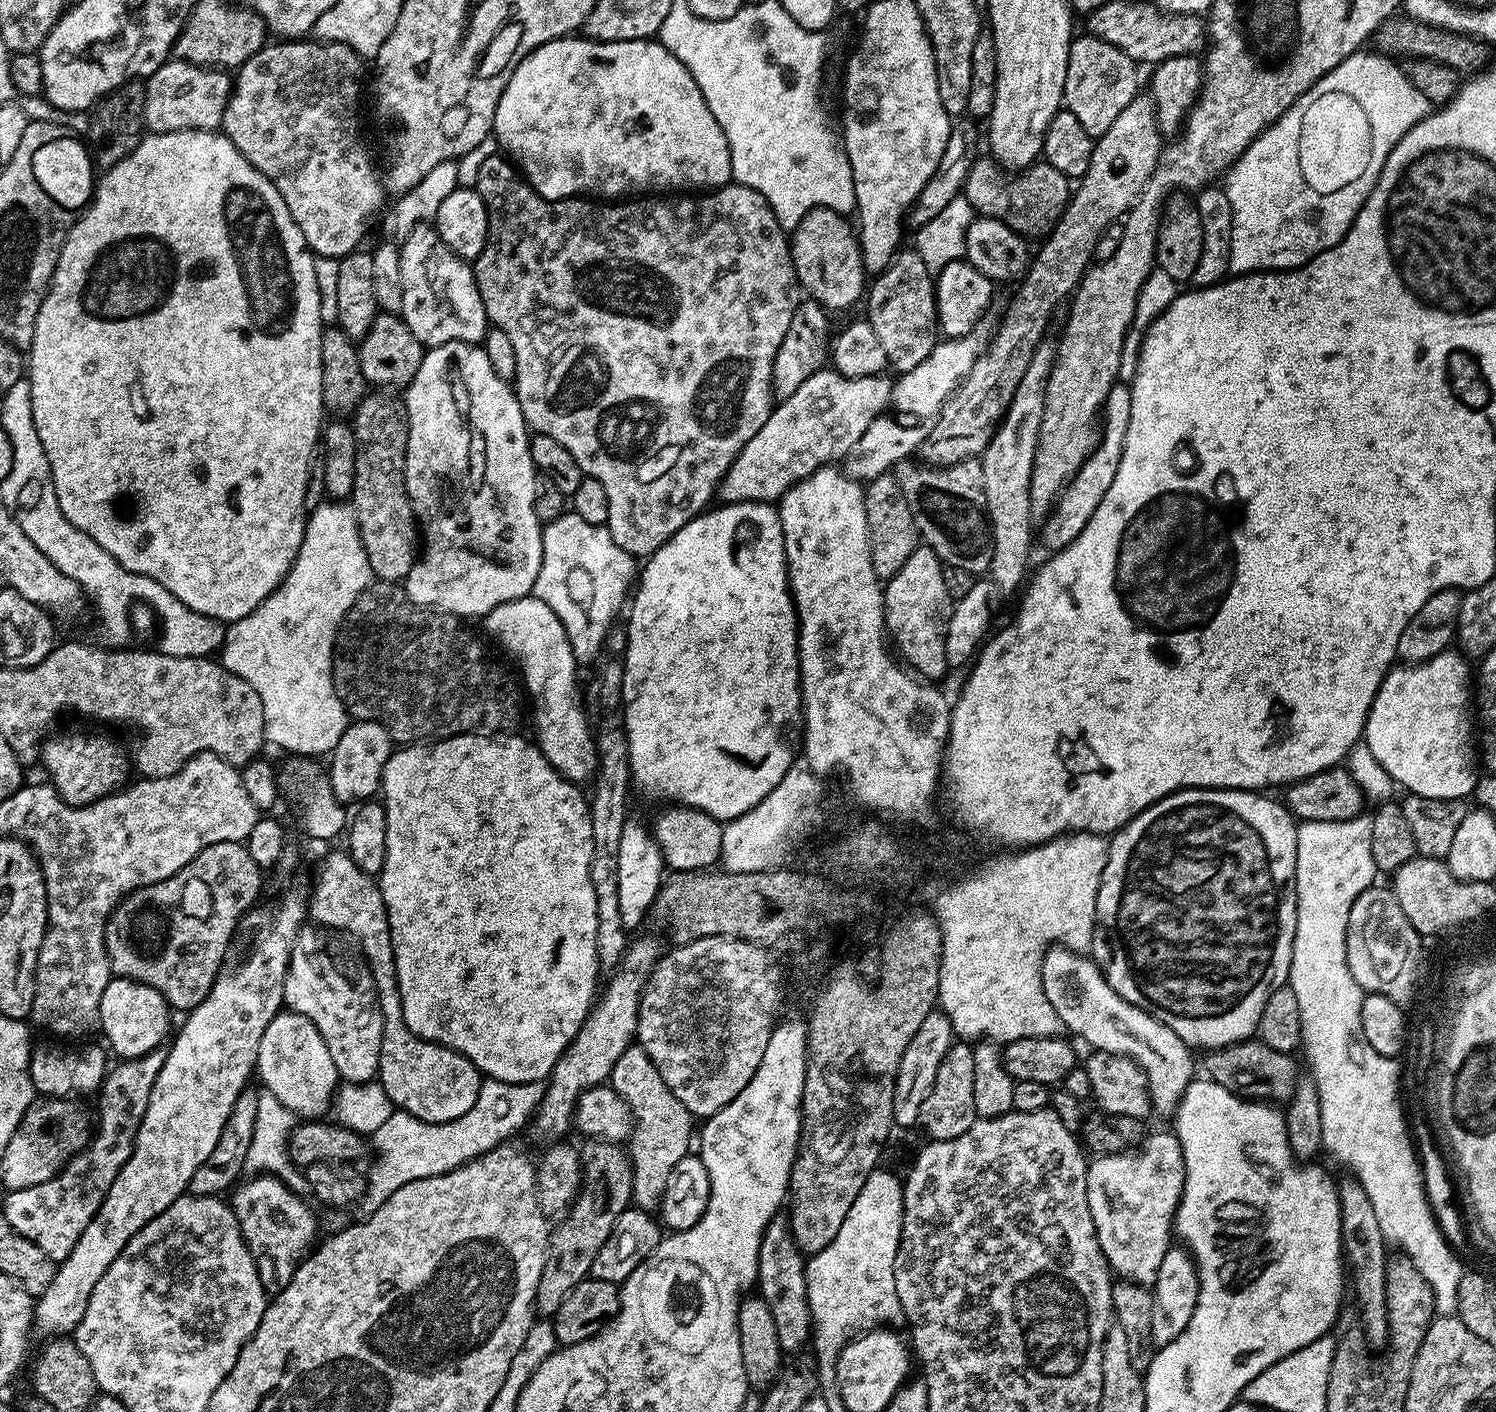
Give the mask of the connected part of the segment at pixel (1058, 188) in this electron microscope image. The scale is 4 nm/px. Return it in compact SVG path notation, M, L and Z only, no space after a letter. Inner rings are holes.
M973 159L965 176L962 195L970 202L973 213L994 218L1025 238L1047 233L1069 202L1070 177L1043 162L1031 164L1013 174L1001 168L995 159L987 159Z

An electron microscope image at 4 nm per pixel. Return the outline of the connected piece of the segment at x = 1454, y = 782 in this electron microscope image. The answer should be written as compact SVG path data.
M1445 650L1428 660L1408 662L1400 666L1404 668L1399 668L1399 666L1389 668L1388 673L1384 676L1384 681L1380 683L1379 690L1376 691L1376 697L1368 711L1368 720L1364 723L1362 740L1363 743L1368 743L1373 758L1384 767L1384 772L1390 779L1397 780L1402 787L1408 788L1404 790L1414 796L1442 798L1443 800L1464 800L1473 795L1478 779L1478 772L1472 769L1472 752L1474 756L1474 676L1473 673L1468 673L1467 662L1469 663L1469 661L1459 651L1456 651L1457 653L1452 651Z

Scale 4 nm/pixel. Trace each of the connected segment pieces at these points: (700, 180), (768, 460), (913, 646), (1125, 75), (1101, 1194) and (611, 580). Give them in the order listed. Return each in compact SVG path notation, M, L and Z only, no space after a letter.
M561 38L551 40L536 48L516 67L510 82L506 82L506 90L502 90L502 98L496 107L492 131L505 153L512 152L511 159L518 165L528 185L542 198L547 200L566 200L569 198L632 198L635 192L644 194L664 194L667 188L700 188L696 190L715 190L724 187L732 180L732 159L726 142L726 134L722 126L710 114L710 106L706 106L706 98L702 90L698 90L698 82L666 50L666 46L651 40L623 40L622 42L606 42L591 38Z
M819 370L812 377L806 378L799 386L794 394L790 394L785 400L780 400L773 407L772 413L763 423L762 430L758 430L758 434L754 434L754 438L750 438L750 442L746 442L746 446L742 446L742 450L738 454L738 458L734 458L734 462L730 466L730 470L724 479L719 481L718 496L719 499L726 504L741 504L747 500L759 500L761 502L776 502L784 495L788 489L793 488L800 480L804 480L810 474L814 474L819 468L831 465L833 462L843 461L850 449L858 442L858 438L862 438L862 434L866 434L866 430L870 426L870 422L874 422L878 417L885 415L886 409L889 407L892 398L893 381L887 380L887 375L877 374L875 376L844 376L841 372L835 370Z
M918 546L910 558L906 558L906 566L890 577L884 588L884 627L887 635L899 659L917 677L928 682L940 682L944 672L949 671L946 634L952 617L953 600L946 594L945 583L942 582L944 567L932 548Z
M1091 34L1077 35L1068 47L1068 65L1066 66L1066 82L1064 83L1063 107L1078 123L1086 129L1086 134L1094 138L1106 134L1110 130L1114 118L1130 106L1130 102L1138 95L1136 88L1136 71L1138 65L1131 60L1118 46L1110 46L1102 38Z
M1171 1131L1156 1132L1153 1136L1151 1133L1145 1135L1139 1146L1131 1148L1128 1152L1119 1152L1109 1156L1096 1156L1093 1161L1088 1164L1088 1173L1086 1174L1086 1198L1090 1206L1090 1218L1094 1218L1094 1230L1098 1234L1098 1242L1100 1243L1102 1254L1108 1259L1109 1269L1119 1279L1133 1280L1136 1284L1150 1286L1156 1281L1158 1266L1162 1266L1162 1258L1166 1258L1169 1248L1173 1247L1174 1244L1174 1217L1176 1215L1176 1207L1180 1204L1180 1195L1184 1185L1184 1159L1182 1158L1182 1150L1180 1149L1178 1138Z
M571 510L543 525L542 531L542 566L534 595L558 614L576 663L584 666L605 651L608 633L614 627L612 619L623 604L625 607L626 597L638 576L638 564L614 542L607 526L586 522L586 518Z

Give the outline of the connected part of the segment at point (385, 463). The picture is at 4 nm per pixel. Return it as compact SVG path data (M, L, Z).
M372 390L361 400L354 413L356 429L356 465L354 466L354 490L350 497L353 510L358 518L358 530L366 558L370 558L372 575L376 580L403 582L418 559L418 549L422 536L418 531L418 521L412 512L412 503L406 490L404 459L408 445L408 412L403 399L388 390Z

